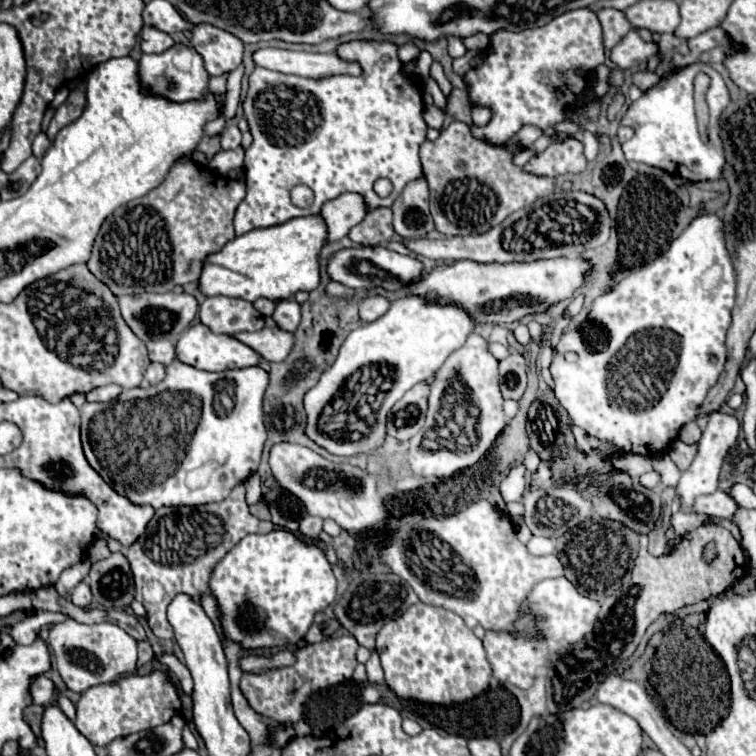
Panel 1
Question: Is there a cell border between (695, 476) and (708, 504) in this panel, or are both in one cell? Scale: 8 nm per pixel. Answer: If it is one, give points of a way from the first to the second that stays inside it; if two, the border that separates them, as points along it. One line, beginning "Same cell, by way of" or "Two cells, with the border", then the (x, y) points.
Two cells, with the border (692, 511), (693, 502), (695, 502), (695, 498), (698, 498), (702, 495), (715, 493), (719, 488)

